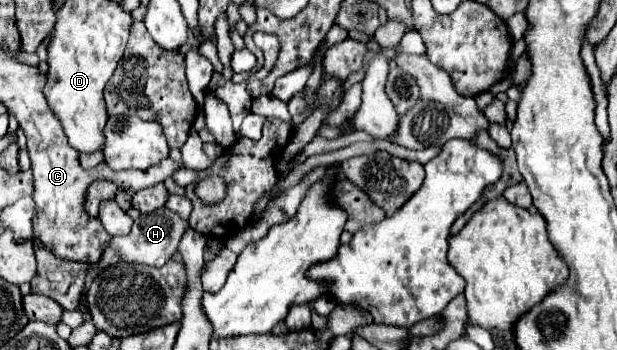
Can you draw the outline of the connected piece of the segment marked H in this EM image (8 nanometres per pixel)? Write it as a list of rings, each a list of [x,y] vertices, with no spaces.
[[[160,207],[154,213],[144,213],[134,221],[132,231],[128,235],[112,237],[112,243],[104,251],[100,265],[108,267],[108,265],[114,265],[114,263],[126,259],[126,261],[134,261],[134,263],[162,267],[168,259],[172,259],[178,253],[178,243],[184,237],[188,227],[190,227],[188,219],[182,219],[178,213],[170,213],[170,209],[166,209],[166,207]]]

